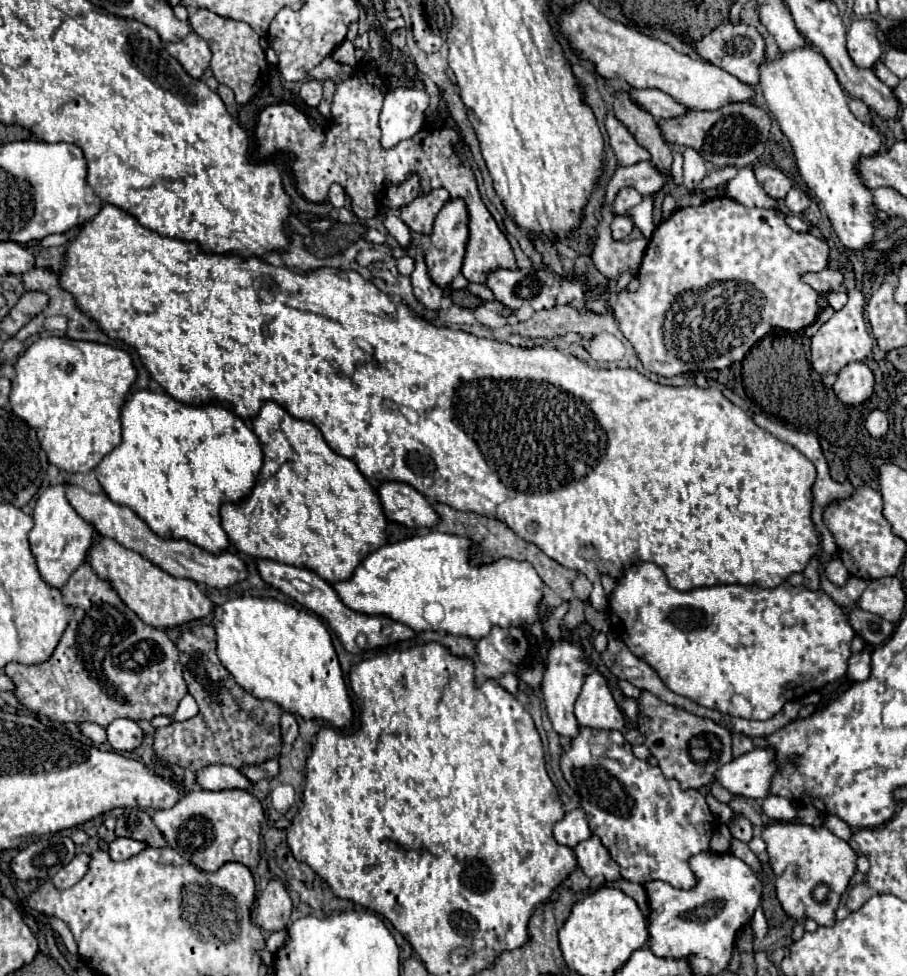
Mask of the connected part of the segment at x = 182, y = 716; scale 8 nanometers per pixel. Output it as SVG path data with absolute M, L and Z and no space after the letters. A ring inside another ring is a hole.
M190 694L186 696L184 702L186 702L186 704L180 704L180 708L172 714L174 720L188 720L188 718L192 718L192 716L198 714L198 704L196 704L196 700L194 700Z

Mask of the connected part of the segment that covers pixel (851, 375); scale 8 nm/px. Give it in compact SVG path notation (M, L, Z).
M864 362L848 364L834 384L836 398L850 406L860 406L874 392L874 375Z

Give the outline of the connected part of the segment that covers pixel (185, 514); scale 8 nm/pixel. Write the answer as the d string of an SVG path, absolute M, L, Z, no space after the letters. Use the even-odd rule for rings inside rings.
M140 390L122 408L122 444L102 458L96 476L108 498L128 506L160 538L188 540L208 552L220 554L230 546L228 534L220 526L220 508L228 502L244 500L260 474L262 446L258 436L222 406L186 406L168 394Z

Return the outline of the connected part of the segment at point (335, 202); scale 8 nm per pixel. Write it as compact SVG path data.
M332 184L332 186L330 186L330 196L328 196L328 200L330 200L332 206L336 206L336 208L344 206L344 200L346 200L344 188L342 188L340 184Z

